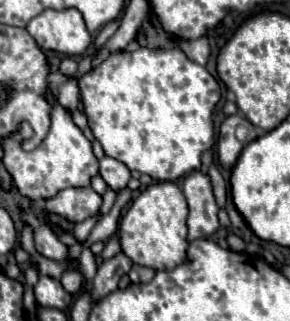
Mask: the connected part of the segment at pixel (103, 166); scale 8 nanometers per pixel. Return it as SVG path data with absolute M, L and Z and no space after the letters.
M104 157L100 161L100 177L106 181L108 189L112 189L114 193L120 193L122 189L126 189L130 181L130 171L128 167L124 167L124 163L112 157Z

